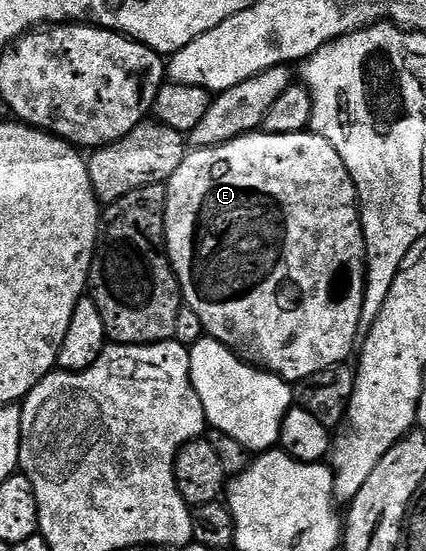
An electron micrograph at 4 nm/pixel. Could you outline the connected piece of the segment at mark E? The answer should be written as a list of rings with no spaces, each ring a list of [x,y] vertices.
[[[257,131],[245,133],[244,136],[236,137],[230,143],[213,149],[192,149],[185,152],[184,162],[180,164],[178,171],[174,171],[174,175],[166,184],[168,202],[164,208],[164,243],[168,247],[168,257],[172,260],[172,270],[176,272],[180,284],[183,304],[198,315],[207,336],[213,337],[215,341],[221,341],[241,361],[247,361],[249,365],[255,365],[256,368],[272,373],[289,383],[303,383],[322,371],[345,364],[351,353],[353,356],[362,333],[360,302],[364,299],[364,290],[356,287],[352,293],[354,301],[343,301],[340,297],[332,301],[332,284],[335,283],[336,276],[360,278],[365,276],[364,229],[360,225],[358,194],[350,171],[346,171],[342,155],[338,155],[338,151],[334,151],[334,147],[330,147],[330,143],[322,139],[322,135],[311,131],[302,133]]]

